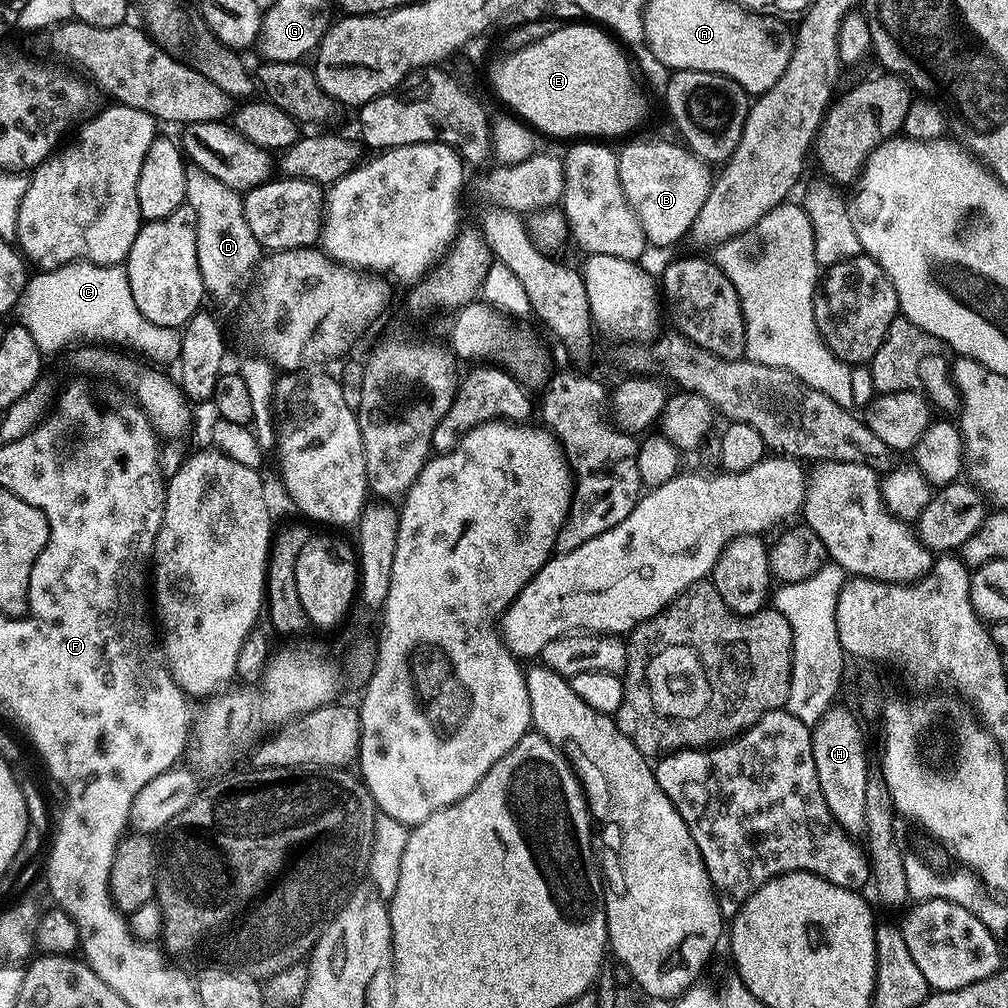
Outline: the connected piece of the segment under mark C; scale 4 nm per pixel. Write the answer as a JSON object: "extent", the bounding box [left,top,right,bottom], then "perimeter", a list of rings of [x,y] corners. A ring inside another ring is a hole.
{"extent":[14,259,180,366],"perimeter":[[[78,259],[70,264],[29,275],[28,284],[16,303],[14,316],[22,327],[30,330],[34,342],[38,342],[40,351],[44,354],[56,352],[59,348],[67,349],[72,344],[71,340],[90,340],[86,342],[105,340],[108,344],[125,344],[126,347],[149,356],[153,360],[150,360],[151,363],[156,366],[175,365],[180,359],[180,332],[175,328],[154,326],[150,318],[143,316],[142,310],[138,310],[134,303],[134,294],[130,294],[128,269],[118,264],[92,264],[89,260]]]}

